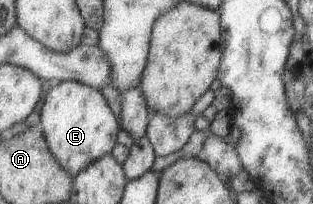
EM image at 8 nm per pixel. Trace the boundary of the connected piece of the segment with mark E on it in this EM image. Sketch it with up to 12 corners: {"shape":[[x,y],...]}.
{"shape":[[62,80],[40,101],[42,136],[73,179],[117,143],[100,90]]}

